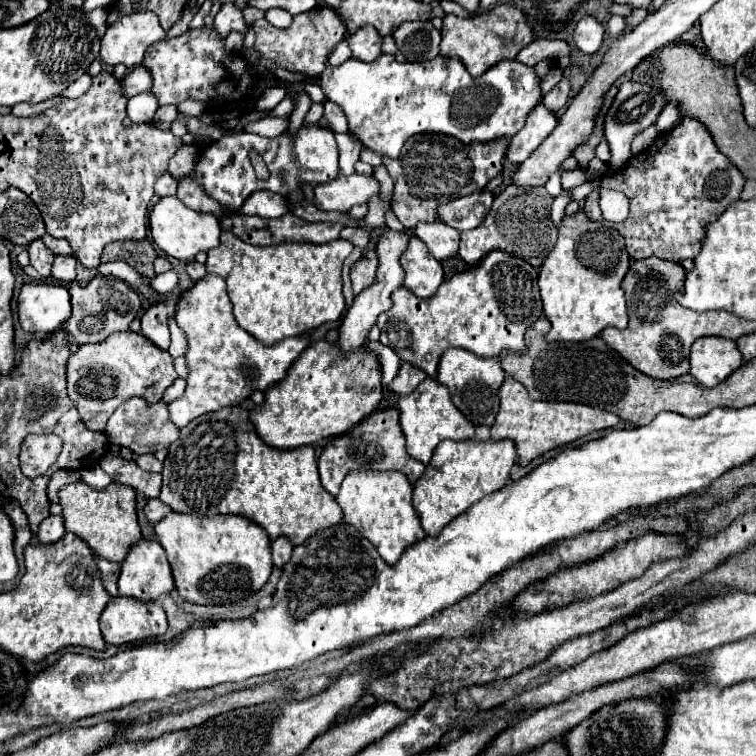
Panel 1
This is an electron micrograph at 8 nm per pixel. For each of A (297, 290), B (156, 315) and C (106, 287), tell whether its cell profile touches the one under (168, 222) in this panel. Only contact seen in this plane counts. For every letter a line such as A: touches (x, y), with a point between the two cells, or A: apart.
A: touches (218, 244)
B: apart
C: apart

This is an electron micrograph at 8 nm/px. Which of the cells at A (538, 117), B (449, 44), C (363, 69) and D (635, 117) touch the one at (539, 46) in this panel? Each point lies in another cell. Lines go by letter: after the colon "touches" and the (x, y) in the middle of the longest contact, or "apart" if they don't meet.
A: apart
B: touches (524, 46)
C: touches (523, 63)
D: apart

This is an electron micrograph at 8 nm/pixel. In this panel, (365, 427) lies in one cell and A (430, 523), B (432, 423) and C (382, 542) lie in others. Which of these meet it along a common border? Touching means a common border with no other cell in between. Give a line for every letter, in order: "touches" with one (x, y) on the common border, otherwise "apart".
A: touches (420, 476)
B: touches (404, 441)
C: touches (373, 470)

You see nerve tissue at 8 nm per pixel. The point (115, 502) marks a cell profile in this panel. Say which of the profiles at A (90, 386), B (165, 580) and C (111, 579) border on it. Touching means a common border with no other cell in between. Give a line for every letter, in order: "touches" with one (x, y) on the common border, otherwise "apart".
A: apart
B: touches (129, 550)
C: touches (108, 559)

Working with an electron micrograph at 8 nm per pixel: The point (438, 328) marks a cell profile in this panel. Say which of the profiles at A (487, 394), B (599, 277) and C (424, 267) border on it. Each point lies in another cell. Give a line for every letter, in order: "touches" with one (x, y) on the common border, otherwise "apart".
A: touches (461, 348)
B: touches (539, 292)
C: touches (418, 296)

